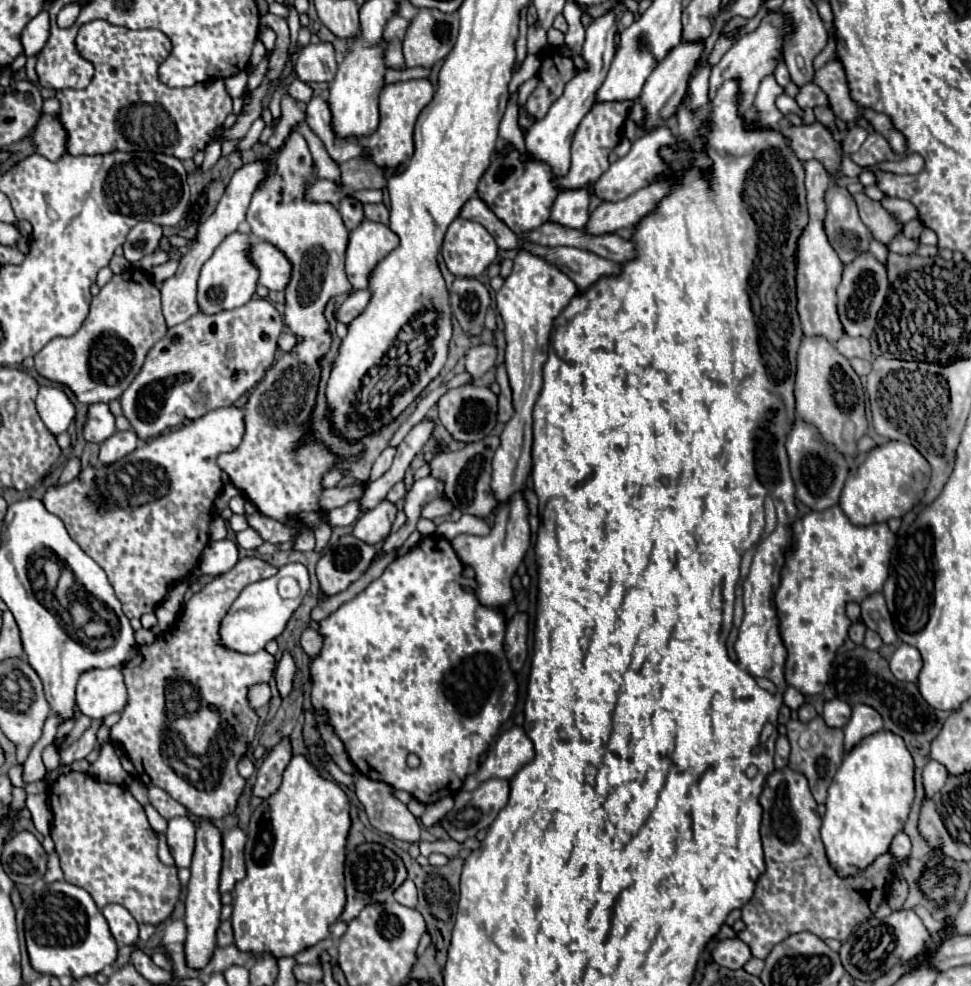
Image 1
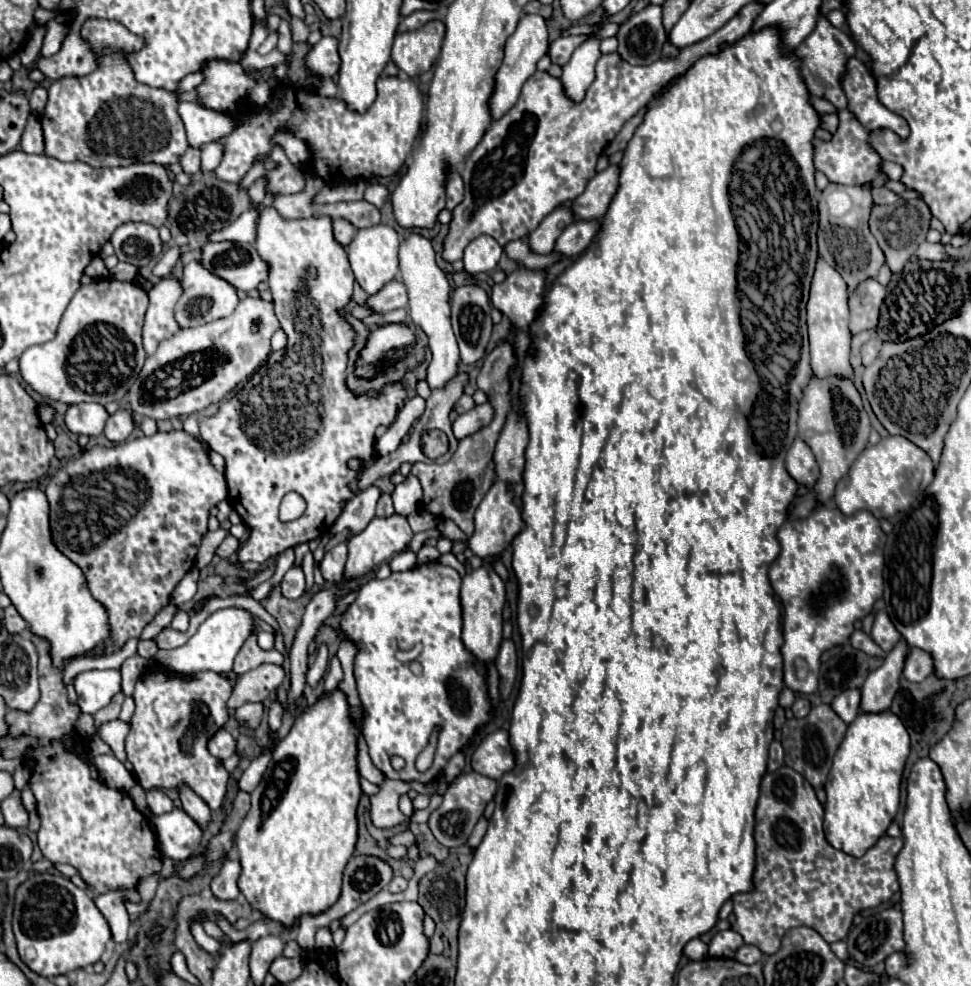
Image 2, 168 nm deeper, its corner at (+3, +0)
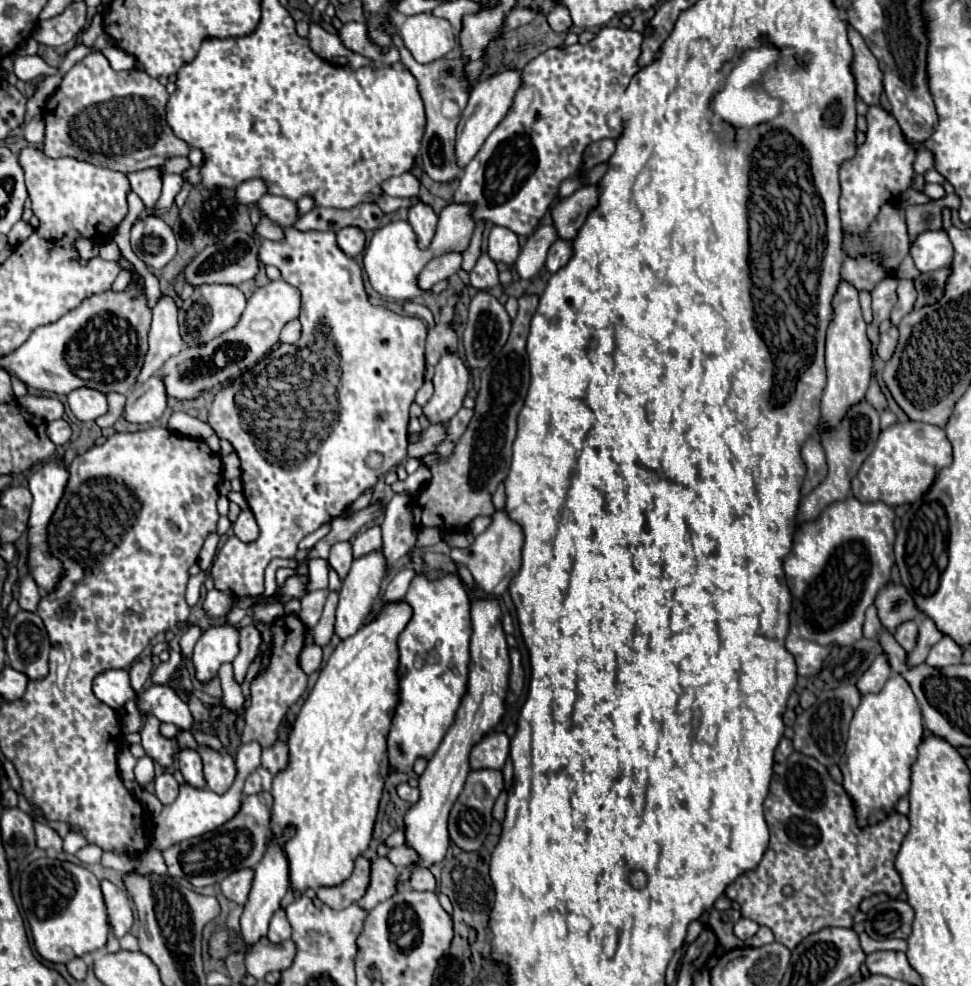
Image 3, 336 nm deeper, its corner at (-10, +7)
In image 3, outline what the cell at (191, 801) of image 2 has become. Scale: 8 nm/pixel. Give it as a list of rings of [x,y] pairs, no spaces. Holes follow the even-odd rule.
[[[192,749],[180,751],[178,769],[182,771],[182,775],[184,775],[184,779],[190,787],[194,787],[194,789],[204,789],[206,787],[206,779],[202,775],[202,761],[200,761],[196,751],[192,751]]]

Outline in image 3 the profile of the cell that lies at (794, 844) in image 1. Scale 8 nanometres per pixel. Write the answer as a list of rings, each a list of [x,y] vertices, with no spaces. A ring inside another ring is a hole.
[[[794,751],[784,763],[774,765],[770,793],[764,801],[764,815],[770,827],[770,845],[760,865],[754,871],[740,875],[726,889],[726,895],[730,901],[740,903],[742,917],[770,927],[776,941],[788,949],[794,949],[804,937],[820,931],[822,927],[850,929],[862,899],[876,893],[898,897],[902,891],[902,879],[894,867],[894,859],[900,851],[906,831],[910,829],[908,819],[894,811],[882,823],[860,829],[856,825],[852,799],[842,785],[832,781],[828,769],[816,759]]]

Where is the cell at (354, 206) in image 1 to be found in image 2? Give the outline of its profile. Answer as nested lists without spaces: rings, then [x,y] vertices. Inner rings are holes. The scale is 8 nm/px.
[[[337,220],[337,222],[333,222],[333,236],[341,246],[349,246],[349,242],[355,236],[355,228],[349,226],[349,222],[345,222],[345,220]]]

